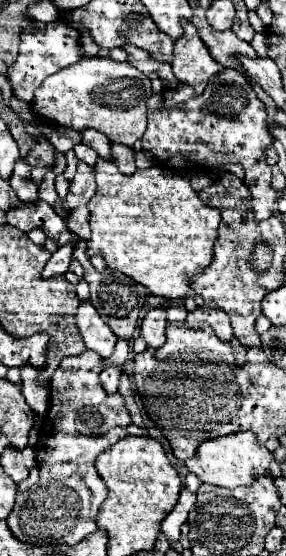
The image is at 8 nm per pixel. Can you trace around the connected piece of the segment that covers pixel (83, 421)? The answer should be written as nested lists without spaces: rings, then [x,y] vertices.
[[[120,393],[108,395],[100,405],[96,407],[84,407],[82,413],[78,413],[78,433],[82,435],[104,435],[112,427],[128,427],[130,415],[124,405],[124,399]]]

